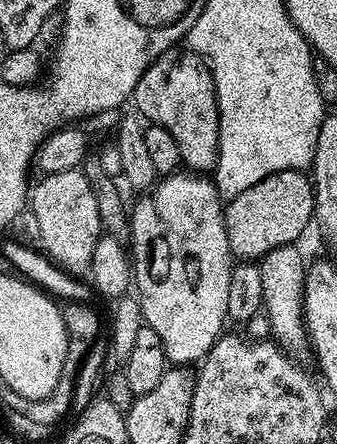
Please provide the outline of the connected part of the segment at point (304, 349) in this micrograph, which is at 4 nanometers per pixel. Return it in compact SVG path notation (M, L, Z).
M297 243L275 247L275 251L259 261L265 300L263 312L269 317L269 332L272 340L294 359L308 358L311 353L309 332L305 330L305 275L309 271L311 257L301 247Z

